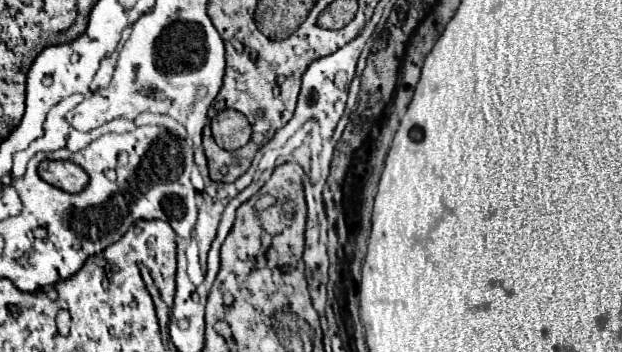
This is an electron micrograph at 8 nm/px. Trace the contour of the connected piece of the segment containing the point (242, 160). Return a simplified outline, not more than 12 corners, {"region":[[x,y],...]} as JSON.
{"region":[[260,143],[236,151],[208,151],[210,179],[232,183]]}

